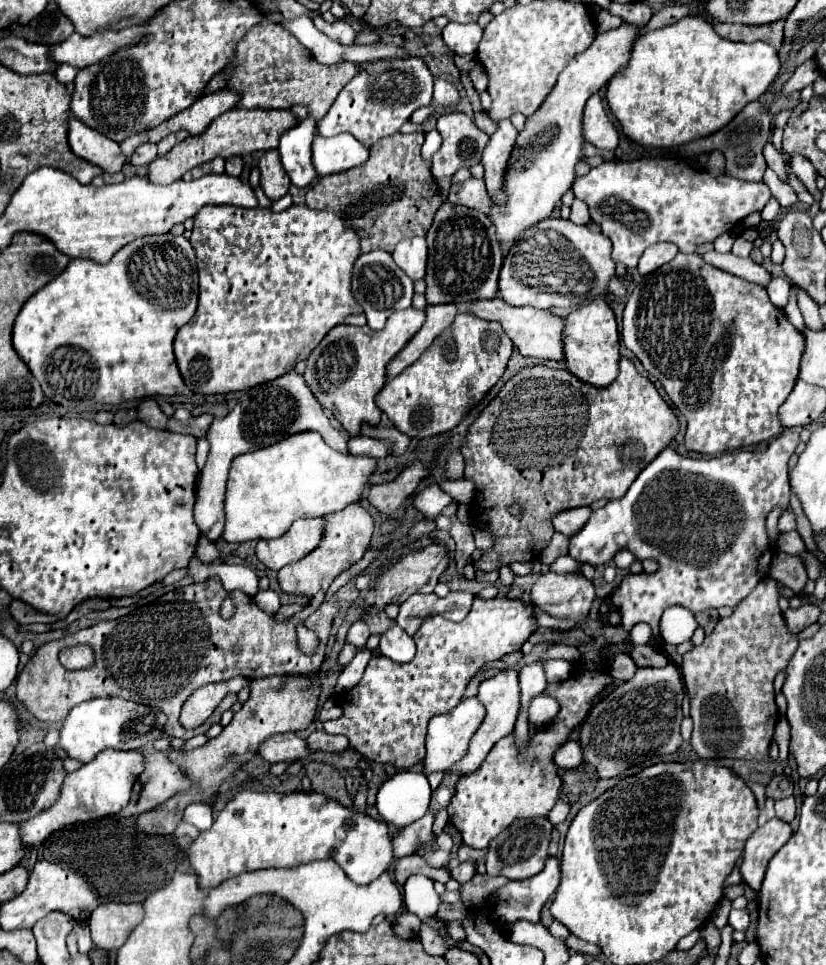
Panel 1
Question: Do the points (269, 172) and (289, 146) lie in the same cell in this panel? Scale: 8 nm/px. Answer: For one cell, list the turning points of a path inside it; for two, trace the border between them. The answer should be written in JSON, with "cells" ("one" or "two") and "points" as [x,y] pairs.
{"cells":"two","points":[[277,149],[277,151],[279,151],[281,163],[284,165],[285,171],[288,173],[288,176],[290,177],[291,185]]}

